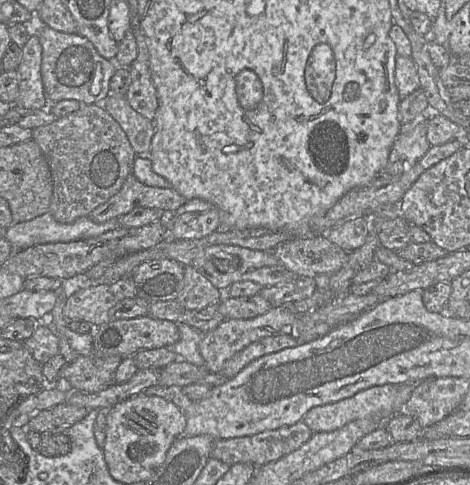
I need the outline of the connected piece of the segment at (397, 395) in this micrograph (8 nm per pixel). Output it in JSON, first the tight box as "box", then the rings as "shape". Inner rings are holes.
{"box":[303,384,415,433],"shape":[[[387,384],[374,386],[360,391],[350,398],[314,407],[306,413],[303,420],[313,433],[332,432],[342,428],[351,421],[361,418],[380,418],[383,419],[383,425],[385,425],[389,418],[401,413],[401,409],[409,400],[414,390],[414,385],[415,384]]]}

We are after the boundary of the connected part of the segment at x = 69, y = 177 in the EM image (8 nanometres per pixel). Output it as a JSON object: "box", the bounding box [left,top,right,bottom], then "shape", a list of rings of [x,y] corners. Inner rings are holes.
{"box":[32,104,137,224],"shape":[[[102,104],[83,105],[51,124],[33,129],[32,139],[40,146],[50,166],[53,197],[49,212],[63,224],[73,223],[107,202],[133,173],[137,157],[126,133]]]}

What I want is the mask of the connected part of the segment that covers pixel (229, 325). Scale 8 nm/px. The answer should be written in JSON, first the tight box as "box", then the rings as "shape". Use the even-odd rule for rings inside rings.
{"box":[199,307,297,373],"shape":[[[271,307],[265,314],[254,318],[224,319],[214,330],[202,335],[199,351],[205,362],[204,368],[212,373],[220,373],[228,360],[249,344],[266,336],[293,335],[293,324],[297,317],[288,307]]]}

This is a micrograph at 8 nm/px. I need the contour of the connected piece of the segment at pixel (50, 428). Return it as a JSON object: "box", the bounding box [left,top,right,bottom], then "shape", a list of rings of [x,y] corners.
{"box":[26,403,90,434],"shape":[[[68,403],[58,404],[47,410],[35,413],[26,429],[31,429],[40,434],[59,434],[77,422],[81,421],[90,410],[85,407]]]}

